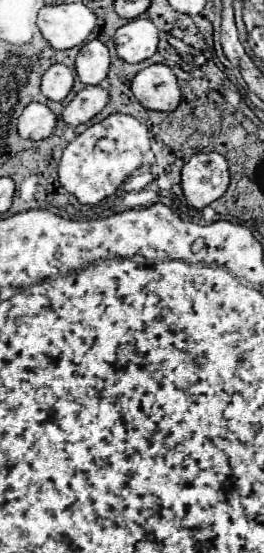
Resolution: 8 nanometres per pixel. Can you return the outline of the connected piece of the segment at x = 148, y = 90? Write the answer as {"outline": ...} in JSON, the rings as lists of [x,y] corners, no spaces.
{"outline":[[[151,64],[143,68],[133,78],[131,92],[147,110],[173,112],[181,102],[177,76],[167,64]]]}

